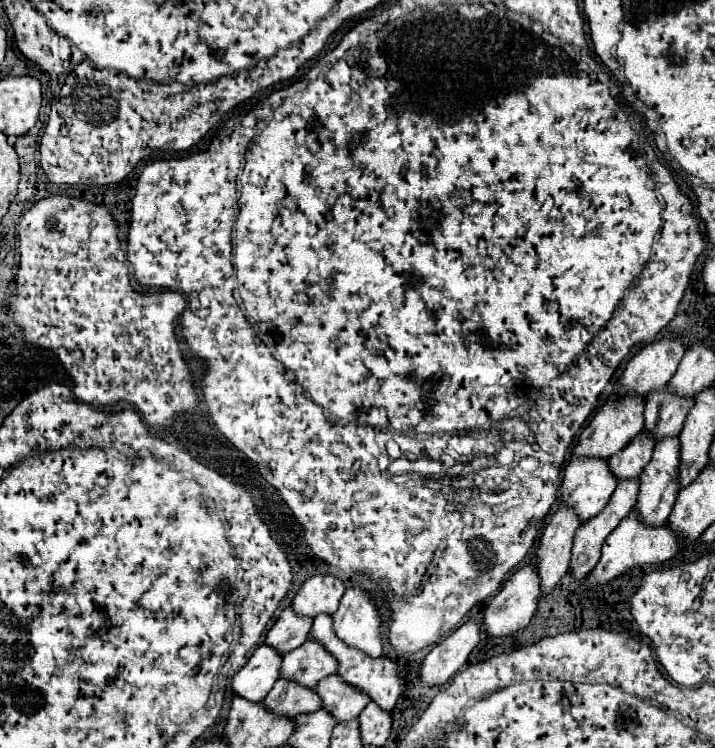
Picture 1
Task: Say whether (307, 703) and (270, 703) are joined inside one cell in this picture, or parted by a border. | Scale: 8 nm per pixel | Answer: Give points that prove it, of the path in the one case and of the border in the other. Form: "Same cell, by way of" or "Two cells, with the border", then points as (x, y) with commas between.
Same cell, by way of (288, 706)

